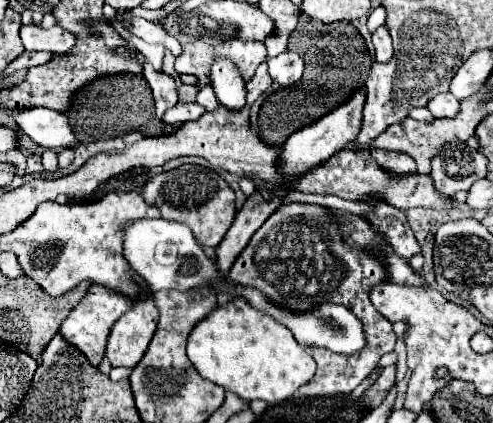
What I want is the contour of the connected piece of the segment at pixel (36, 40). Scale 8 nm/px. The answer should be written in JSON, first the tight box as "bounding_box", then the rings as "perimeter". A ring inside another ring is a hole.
{"bounding_box":[21,25,77,53],"perimeter":[[[27,25],[27,27],[21,27],[21,41],[23,41],[25,49],[29,49],[29,51],[69,53],[77,43],[77,35],[71,31],[65,31],[59,25],[55,25],[51,29]]]}

